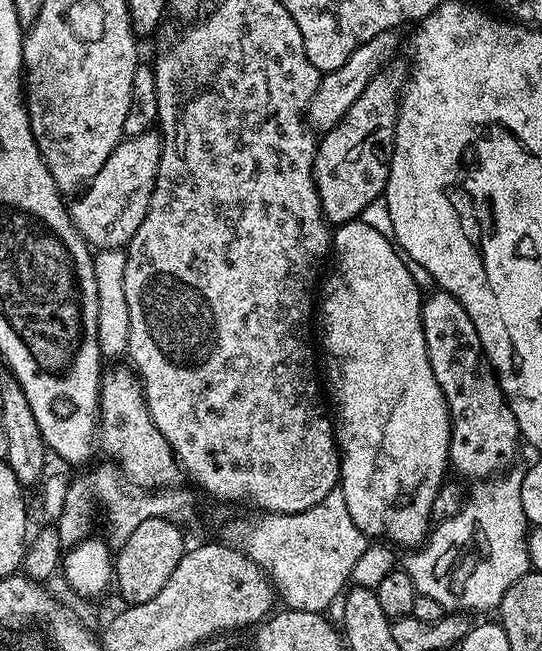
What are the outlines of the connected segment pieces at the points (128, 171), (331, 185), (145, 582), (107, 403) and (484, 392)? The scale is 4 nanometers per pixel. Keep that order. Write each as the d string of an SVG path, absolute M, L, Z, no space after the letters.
M156 130L125 136L110 158L106 158L106 166L102 166L92 183L87 185L83 193L84 201L72 212L72 221L93 249L123 249L132 241L138 226L142 226L142 218L146 218L146 210L154 194L159 161L160 133Z
M389 59L366 90L362 90L358 102L354 102L354 106L342 114L337 124L319 137L312 163L312 177L324 219L329 225L339 226L348 220L363 217L366 206L383 197L388 168L392 165L396 116L400 112L402 89L409 72L407 59Z
M148 518L142 525L135 527L134 534L115 553L114 588L120 591L125 605L150 602L150 598L154 598L158 590L170 582L170 574L174 574L186 551L184 536L180 532L183 532L181 525L176 524L172 518Z
M131 367L112 368L100 378L98 448L106 452L131 484L146 489L162 489L181 483L182 469L172 447L150 418L144 401L144 387Z
M443 290L425 295L420 313L430 370L434 370L438 386L442 386L452 419L452 441L448 451L451 471L469 476L472 482L495 477L509 467L507 464L515 458L516 447L522 444L522 437L508 399L500 389L496 371L484 353L478 330L474 330L474 322L470 322L470 314L466 314L462 302Z

